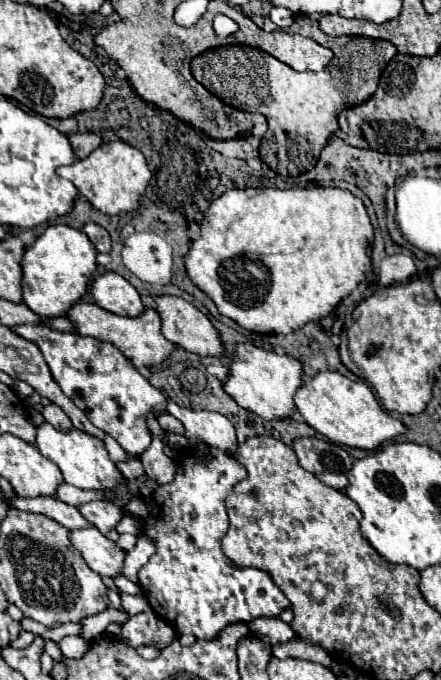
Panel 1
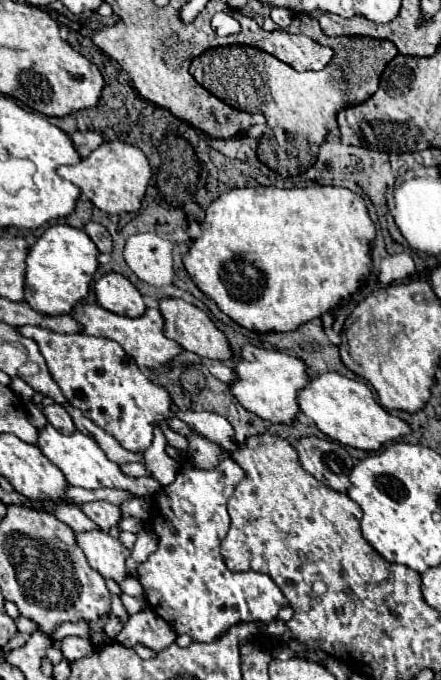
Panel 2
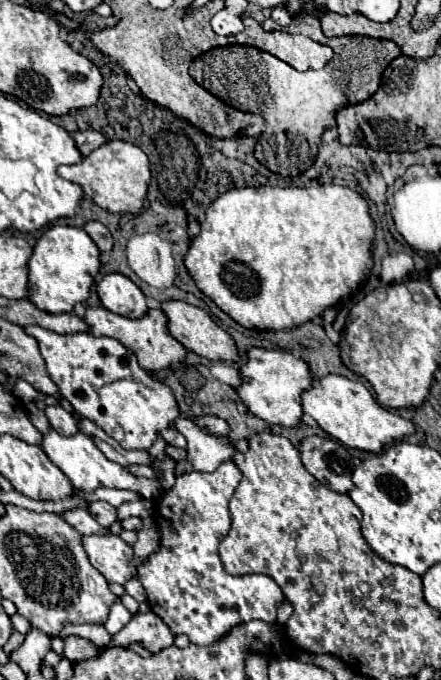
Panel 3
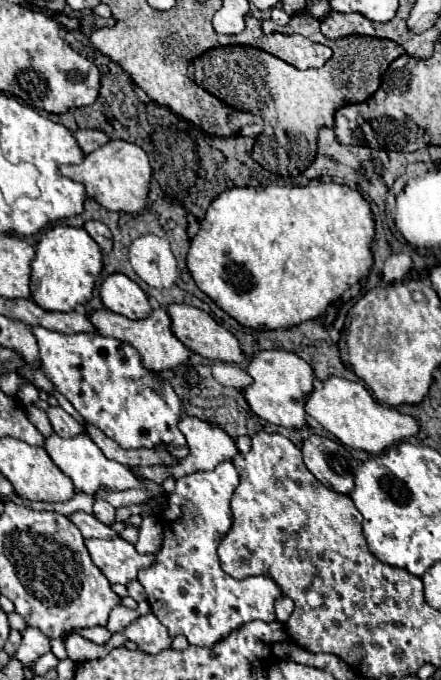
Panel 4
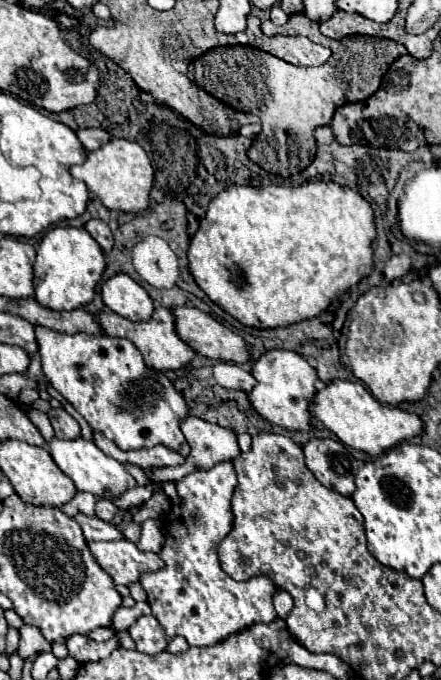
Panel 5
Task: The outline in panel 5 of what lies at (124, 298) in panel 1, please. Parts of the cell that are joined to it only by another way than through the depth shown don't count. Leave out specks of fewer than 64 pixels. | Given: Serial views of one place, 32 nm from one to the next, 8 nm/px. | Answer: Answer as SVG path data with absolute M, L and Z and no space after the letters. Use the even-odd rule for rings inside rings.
M130 276L108 278L102 284L102 300L112 312L116 312L132 322L138 322L138 320L146 322L146 320L150 320L150 316L154 312L152 298Z

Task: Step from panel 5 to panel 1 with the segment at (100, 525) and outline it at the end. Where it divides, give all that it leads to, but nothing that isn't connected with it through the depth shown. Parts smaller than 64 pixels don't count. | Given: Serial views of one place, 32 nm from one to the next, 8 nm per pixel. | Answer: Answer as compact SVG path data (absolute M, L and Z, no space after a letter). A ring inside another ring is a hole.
M14 492L6 494L8 504L18 508L18 510L26 510L26 512L34 512L34 514L46 514L50 518L54 518L56 522L60 522L62 526L70 528L70 530L80 530L80 528L90 528L92 524L78 512L76 506L64 504L56 498L22 498L16 496Z

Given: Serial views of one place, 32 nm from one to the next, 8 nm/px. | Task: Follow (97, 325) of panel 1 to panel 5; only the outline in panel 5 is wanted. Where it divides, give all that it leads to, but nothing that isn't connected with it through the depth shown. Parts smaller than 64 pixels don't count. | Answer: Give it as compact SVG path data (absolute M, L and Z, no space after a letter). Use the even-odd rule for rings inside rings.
M158 306L154 310L154 316L148 322L132 322L128 318L118 316L116 312L104 310L102 316L98 318L98 322L106 330L106 336L120 336L120 338L132 340L134 346L142 352L144 362L146 362L148 368L156 368L156 370L178 370L178 368L184 368L196 356L196 352L186 342L182 342L182 338L178 336L176 326L174 326L174 314L168 308Z

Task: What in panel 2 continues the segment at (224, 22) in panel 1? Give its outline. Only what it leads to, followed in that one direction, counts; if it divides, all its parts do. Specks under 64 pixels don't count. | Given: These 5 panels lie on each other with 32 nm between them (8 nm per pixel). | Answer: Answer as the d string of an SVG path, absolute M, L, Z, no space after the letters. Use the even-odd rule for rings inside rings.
M220 12L212 18L212 28L218 36L230 36L230 34L238 34L240 32L240 24L234 16L226 14L226 12Z

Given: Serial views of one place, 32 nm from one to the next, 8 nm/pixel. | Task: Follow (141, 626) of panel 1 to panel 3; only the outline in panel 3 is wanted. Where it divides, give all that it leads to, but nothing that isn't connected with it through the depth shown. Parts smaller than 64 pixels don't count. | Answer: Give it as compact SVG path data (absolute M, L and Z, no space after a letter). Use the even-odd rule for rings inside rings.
M146 612L146 614L136 614L118 634L112 636L112 640L106 648L128 646L132 642L136 642L136 644L144 646L148 652L156 654L156 652L172 646L174 636L170 634L168 626L158 616L154 616L154 612Z

